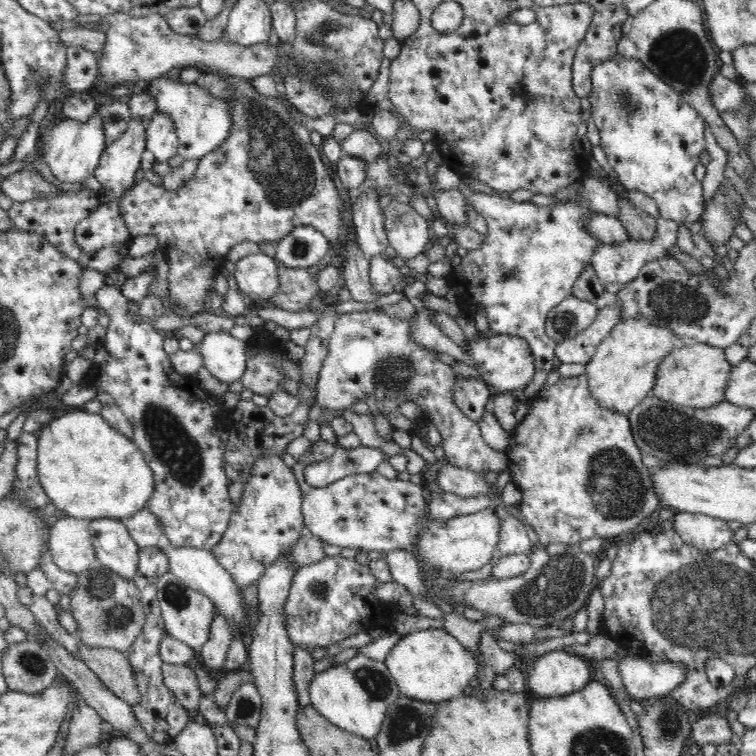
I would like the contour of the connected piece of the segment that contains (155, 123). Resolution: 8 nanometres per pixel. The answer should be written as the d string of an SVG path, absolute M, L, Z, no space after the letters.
M156 110L146 129L145 148L154 155L155 162L164 163L178 155L178 144L179 139L172 119Z

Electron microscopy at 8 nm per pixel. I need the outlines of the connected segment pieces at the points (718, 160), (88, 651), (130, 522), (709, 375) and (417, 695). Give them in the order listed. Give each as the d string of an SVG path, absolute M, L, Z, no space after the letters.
M709 126L705 130L705 146L711 160L701 183L703 184L704 200L710 202L710 198L716 194L718 188L721 188L722 181L726 180L724 170L728 167L728 153L718 144Z
M80 641L78 658L83 660L118 698L131 705L140 702L136 673L123 652L113 648L92 648Z
M140 510L122 522L140 550L160 546L165 541L164 527L150 511Z
M709 344L682 345L671 350L658 364L655 372L655 383L652 394L660 400L678 406L692 408L708 408L724 401L725 388L733 365L725 357L725 349L710 346Z
M427 627L420 632L404 635L391 648L384 661L399 691L408 698L422 702L439 703L460 697L468 688L470 680L478 677L481 672L472 652L463 647L444 627Z

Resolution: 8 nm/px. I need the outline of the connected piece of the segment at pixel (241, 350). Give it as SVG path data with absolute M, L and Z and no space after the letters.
M222 330L205 334L198 351L212 375L229 384L240 379L246 370L247 344Z

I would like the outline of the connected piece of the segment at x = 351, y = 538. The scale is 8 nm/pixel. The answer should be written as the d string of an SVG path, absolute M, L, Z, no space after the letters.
M320 438L311 441L311 447L302 456L295 458L296 464L292 469L302 490L306 533L318 536L318 539L329 545L364 553L411 549L418 538L420 522L428 514L429 497L423 485L416 486L410 480L388 479L377 471L346 476L326 487L308 485L304 477L306 465L330 458L334 451L334 444Z

